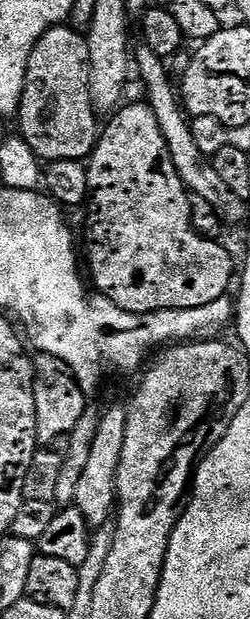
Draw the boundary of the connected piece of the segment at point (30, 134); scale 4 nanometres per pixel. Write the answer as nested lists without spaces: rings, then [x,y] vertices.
[[[60,24],[46,30],[29,56],[25,88],[19,101],[18,133],[44,163],[87,160],[101,133],[100,115],[91,99],[89,44],[80,31]]]

